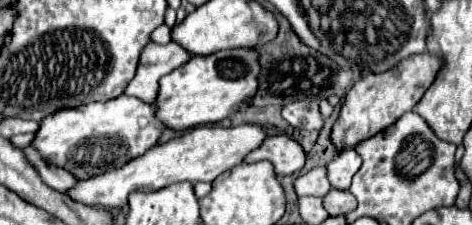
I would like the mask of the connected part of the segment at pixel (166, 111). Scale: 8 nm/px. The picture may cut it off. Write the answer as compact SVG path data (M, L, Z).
M232 49L206 57L192 57L188 63L160 79L158 97L152 103L156 107L156 117L166 127L176 131L218 123L232 115L242 101L254 97L258 87L258 71L258 53L254 49Z

